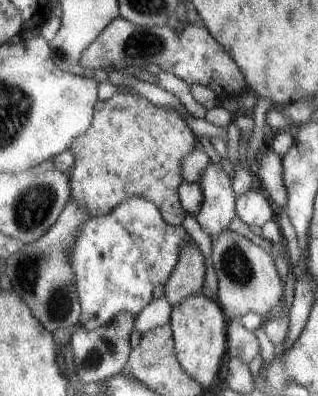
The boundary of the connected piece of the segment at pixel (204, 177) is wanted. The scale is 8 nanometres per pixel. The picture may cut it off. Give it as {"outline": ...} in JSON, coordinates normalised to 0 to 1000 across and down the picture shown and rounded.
{"outline":[[[660,404],[632,434],[626,460],[642,505],[629,535],[613,545],[635,578],[673,601],[717,581],[723,558],[742,543],[739,500],[726,449],[692,414]]]}

